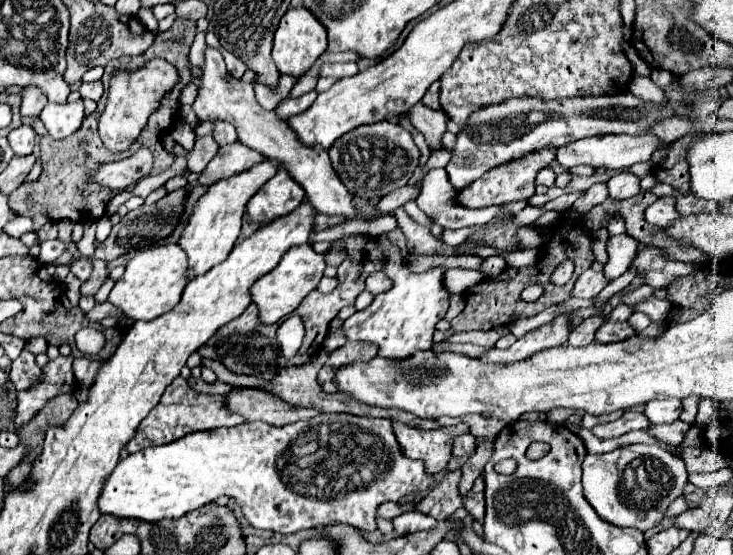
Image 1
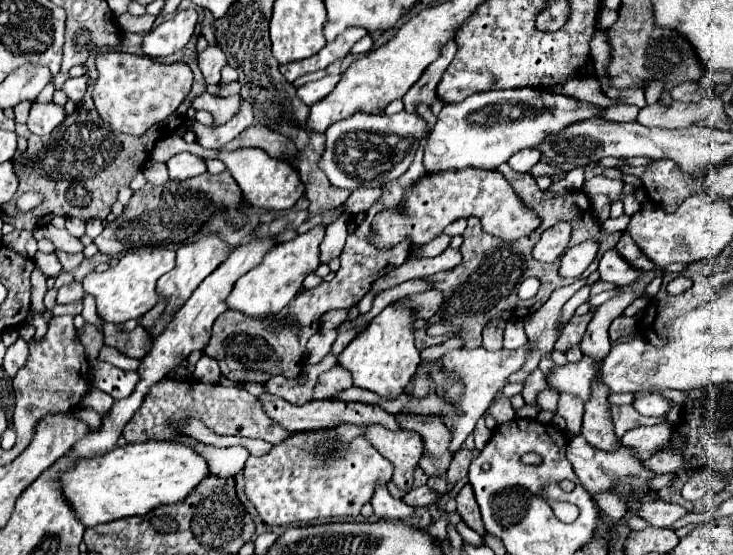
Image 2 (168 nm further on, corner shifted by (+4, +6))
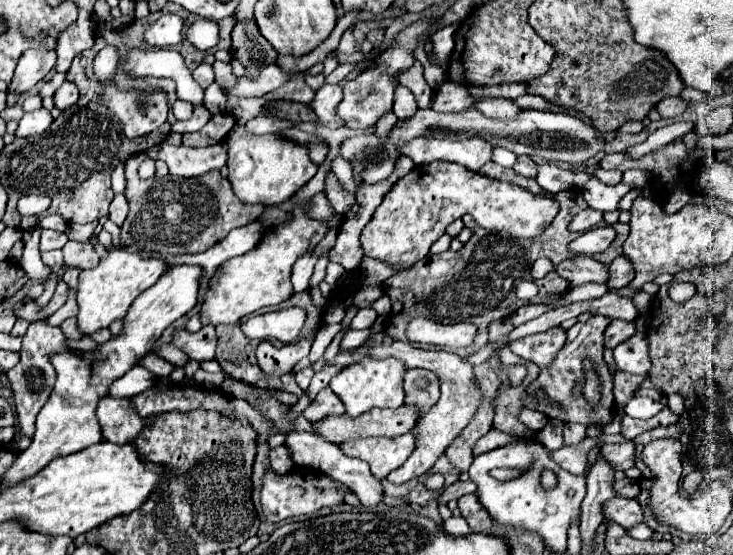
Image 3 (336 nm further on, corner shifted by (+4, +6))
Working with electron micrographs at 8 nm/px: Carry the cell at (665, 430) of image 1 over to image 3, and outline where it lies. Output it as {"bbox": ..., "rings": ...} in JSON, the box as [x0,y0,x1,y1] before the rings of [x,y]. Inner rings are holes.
{"bbox":[602,440,634,470],"rings":[[[626,440],[622,444],[604,444],[602,456],[616,468],[616,470],[628,470],[634,466],[634,440]]]}

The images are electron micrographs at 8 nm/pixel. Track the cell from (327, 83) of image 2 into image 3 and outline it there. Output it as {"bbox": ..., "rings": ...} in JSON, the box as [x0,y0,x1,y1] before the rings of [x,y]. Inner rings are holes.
{"bbox":[310,84,342,128],"rings":[[[324,84],[316,90],[310,108],[316,112],[318,120],[330,128],[342,126],[340,118],[336,116],[336,106],[342,100],[342,86],[340,84]]]}

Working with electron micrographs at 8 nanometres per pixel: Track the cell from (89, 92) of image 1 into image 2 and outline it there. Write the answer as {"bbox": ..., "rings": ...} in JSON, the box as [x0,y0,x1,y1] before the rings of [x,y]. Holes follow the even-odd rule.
{"bbox":[62,76,86,102],"rings":[[[86,76],[66,80],[64,86],[62,86],[62,92],[68,96],[68,100],[72,100],[72,102],[80,102],[82,96],[84,96],[84,92],[86,92]]]}

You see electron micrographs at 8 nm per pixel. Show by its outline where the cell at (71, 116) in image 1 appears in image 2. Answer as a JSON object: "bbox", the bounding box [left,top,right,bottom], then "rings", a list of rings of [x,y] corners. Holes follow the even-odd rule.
{"bbox":[28,102,64,136],"rings":[[[34,102],[30,108],[28,116],[28,130],[36,136],[46,136],[50,134],[62,120],[64,120],[64,106],[58,106],[54,102],[48,104],[38,104]]]}

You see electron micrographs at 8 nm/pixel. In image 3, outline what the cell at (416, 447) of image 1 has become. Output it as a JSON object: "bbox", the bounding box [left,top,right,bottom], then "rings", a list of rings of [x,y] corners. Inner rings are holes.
{"bbox":[342,434,414,478],"rings":[[[402,434],[398,438],[358,438],[342,444],[346,456],[360,458],[370,464],[376,478],[386,478],[392,470],[400,468],[410,452],[414,452],[414,434]]]}

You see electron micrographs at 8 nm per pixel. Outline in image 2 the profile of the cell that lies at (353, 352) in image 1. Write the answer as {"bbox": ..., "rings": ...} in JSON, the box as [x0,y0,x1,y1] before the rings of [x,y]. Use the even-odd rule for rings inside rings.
{"bbox":[312,366,350,400],"rings":[[[334,366],[332,370],[320,374],[318,384],[314,386],[314,396],[312,400],[334,400],[342,390],[348,390],[350,384],[350,374],[342,372],[342,368]]]}

